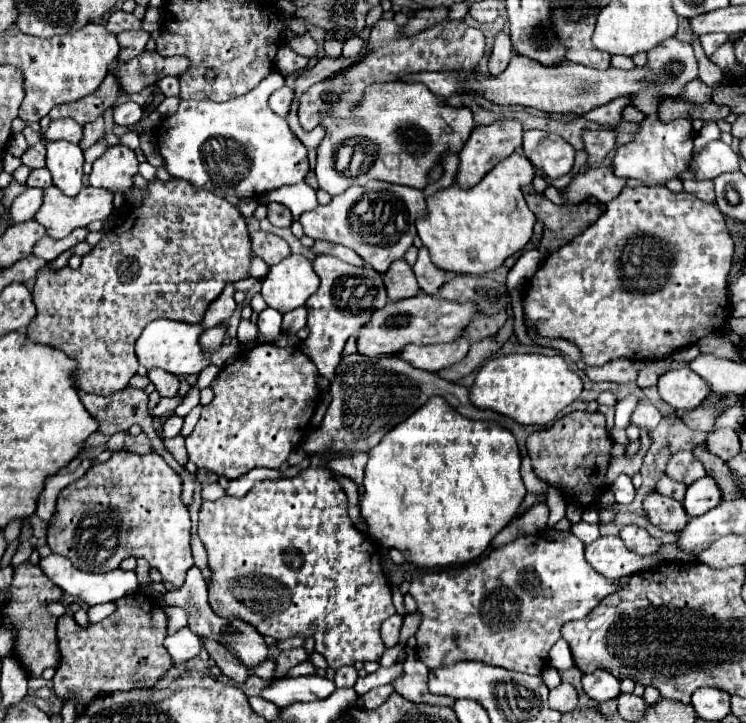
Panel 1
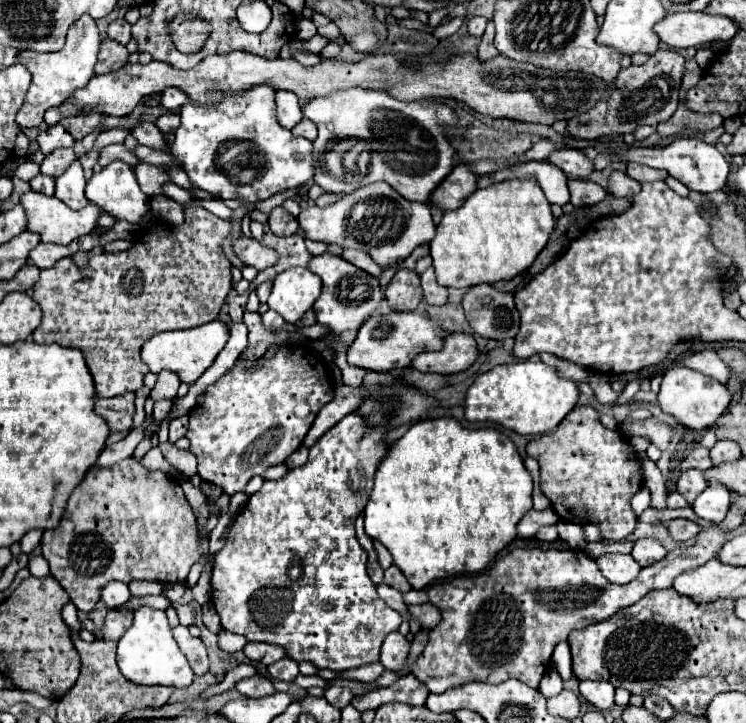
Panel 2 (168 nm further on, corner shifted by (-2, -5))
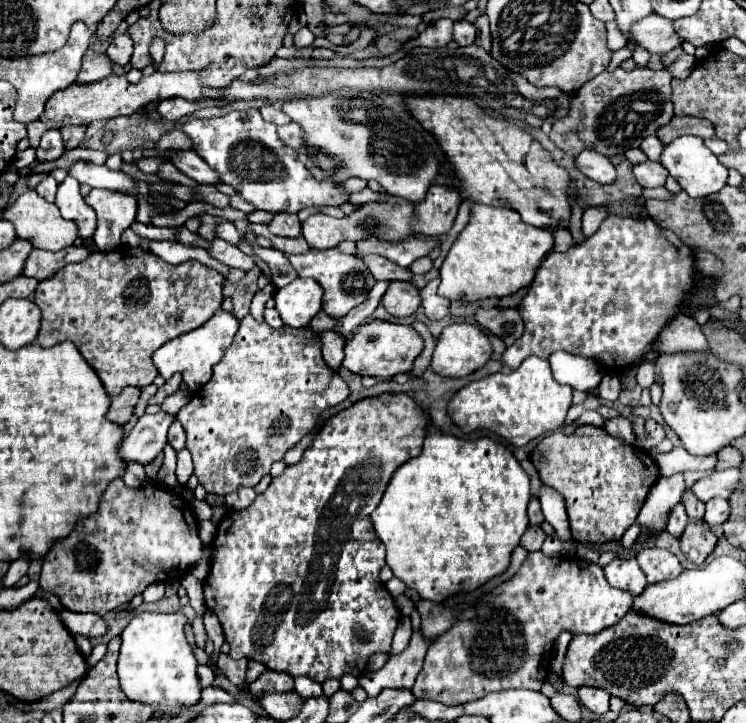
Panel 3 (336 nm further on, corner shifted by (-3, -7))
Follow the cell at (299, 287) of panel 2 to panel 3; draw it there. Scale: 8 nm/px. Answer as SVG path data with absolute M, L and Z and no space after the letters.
M297 278L275 292L275 308L285 326L305 328L321 310L323 288L311 278Z

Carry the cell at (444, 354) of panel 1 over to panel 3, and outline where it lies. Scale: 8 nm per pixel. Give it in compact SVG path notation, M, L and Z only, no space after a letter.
M451 324L437 340L431 368L441 376L467 376L483 368L491 354L491 342L481 328L471 324Z

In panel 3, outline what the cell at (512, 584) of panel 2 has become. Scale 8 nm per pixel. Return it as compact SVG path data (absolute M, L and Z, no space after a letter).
M533 552L527 556L523 566L511 580L499 584L489 596L485 596L483 604L477 606L477 616L473 620L457 622L449 632L433 642L431 650L427 652L425 666L417 676L411 692L417 700L437 700L441 704L455 706L507 688L541 690L549 670L549 666L545 664L549 660L555 638L563 630L571 630L573 634L597 634L603 628L617 624L629 612L633 598L633 594L609 586L603 568L599 568L597 564L577 558L545 556L543 552Z

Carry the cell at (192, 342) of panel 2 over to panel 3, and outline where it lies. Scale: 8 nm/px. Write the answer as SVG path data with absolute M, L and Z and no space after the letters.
M221 308L203 326L199 326L187 334L181 334L175 340L165 342L159 350L155 350L153 362L163 378L171 378L175 372L183 374L183 382L189 386L189 390L195 392L199 386L209 382L209 378L213 374L213 366L223 358L223 354L231 346L231 340L237 330L239 330L239 320L233 316L233 312L227 312Z

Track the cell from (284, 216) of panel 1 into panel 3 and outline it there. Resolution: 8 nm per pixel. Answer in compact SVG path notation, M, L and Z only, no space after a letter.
M275 214L269 230L277 236L289 236L289 238L297 238L301 236L301 222L295 214Z

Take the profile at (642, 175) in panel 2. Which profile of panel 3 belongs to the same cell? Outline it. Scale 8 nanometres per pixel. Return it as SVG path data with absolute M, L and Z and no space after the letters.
M647 160L647 162L643 162L643 164L637 164L637 166L633 168L633 174L635 174L637 182L639 182L643 188L663 186L663 184L665 184L665 178L669 176L661 162L651 162L651 160Z

